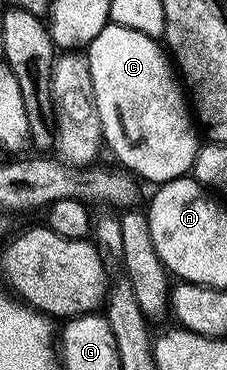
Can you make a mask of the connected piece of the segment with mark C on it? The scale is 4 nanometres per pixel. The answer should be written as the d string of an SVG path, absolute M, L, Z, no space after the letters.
M110 23L87 46L87 60L108 152L110 149L134 174L188 174L197 158L198 130L188 121L187 93L166 50L154 38Z

